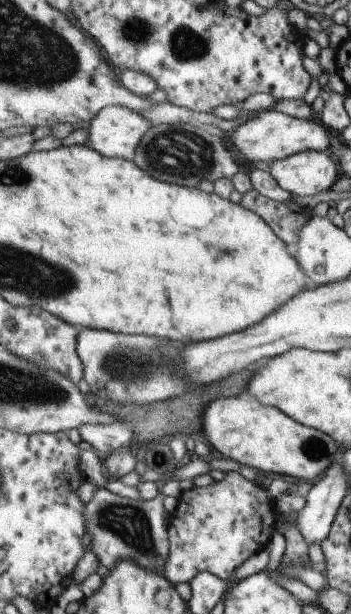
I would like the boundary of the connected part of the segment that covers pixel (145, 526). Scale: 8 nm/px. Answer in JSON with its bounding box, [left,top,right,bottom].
[84,486,170,576]

